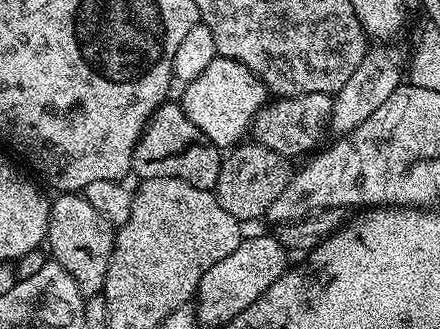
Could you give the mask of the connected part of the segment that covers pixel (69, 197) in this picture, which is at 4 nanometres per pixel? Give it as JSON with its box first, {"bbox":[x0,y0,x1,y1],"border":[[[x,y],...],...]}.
{"bbox":[48,192,115,298],"border":[[[58,192],[56,196],[49,207],[48,252],[52,260],[57,261],[71,279],[75,279],[81,294],[86,298],[98,296],[104,290],[107,267],[111,263],[115,226],[103,219],[103,215],[99,215],[99,211],[95,211],[80,192]]]}

